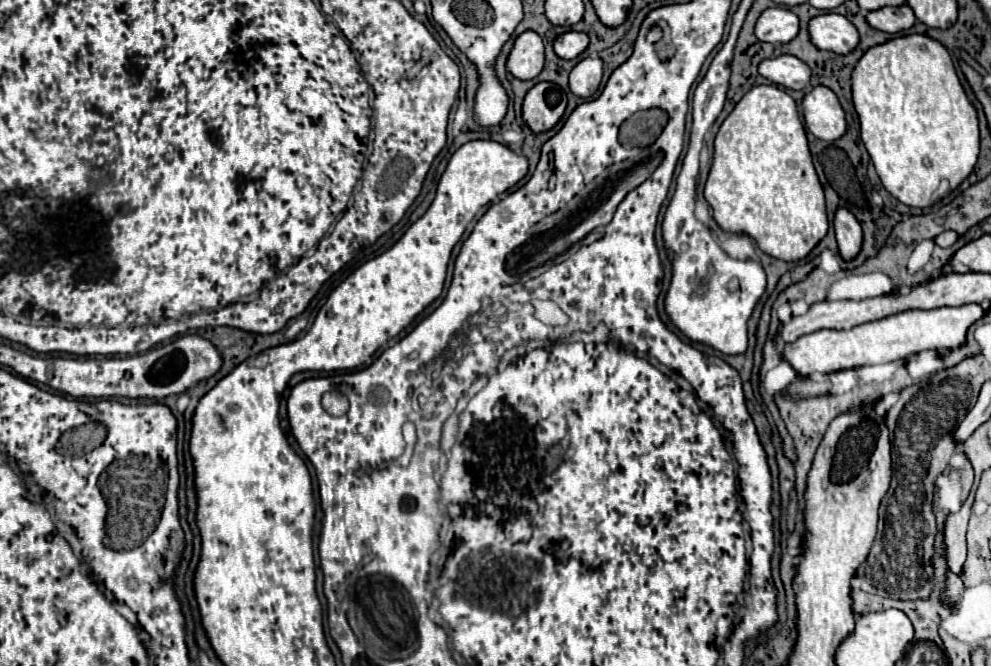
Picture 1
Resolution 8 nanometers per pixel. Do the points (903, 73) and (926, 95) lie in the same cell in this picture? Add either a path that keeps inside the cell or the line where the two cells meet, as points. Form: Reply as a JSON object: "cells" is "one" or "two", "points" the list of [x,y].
{"cells":"one","points":[[919,82]]}

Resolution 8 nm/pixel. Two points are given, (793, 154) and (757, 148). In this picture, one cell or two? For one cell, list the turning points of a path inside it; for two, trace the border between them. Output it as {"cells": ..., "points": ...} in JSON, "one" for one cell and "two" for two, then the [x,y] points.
{"cells":"one","points":[[775,154]]}

